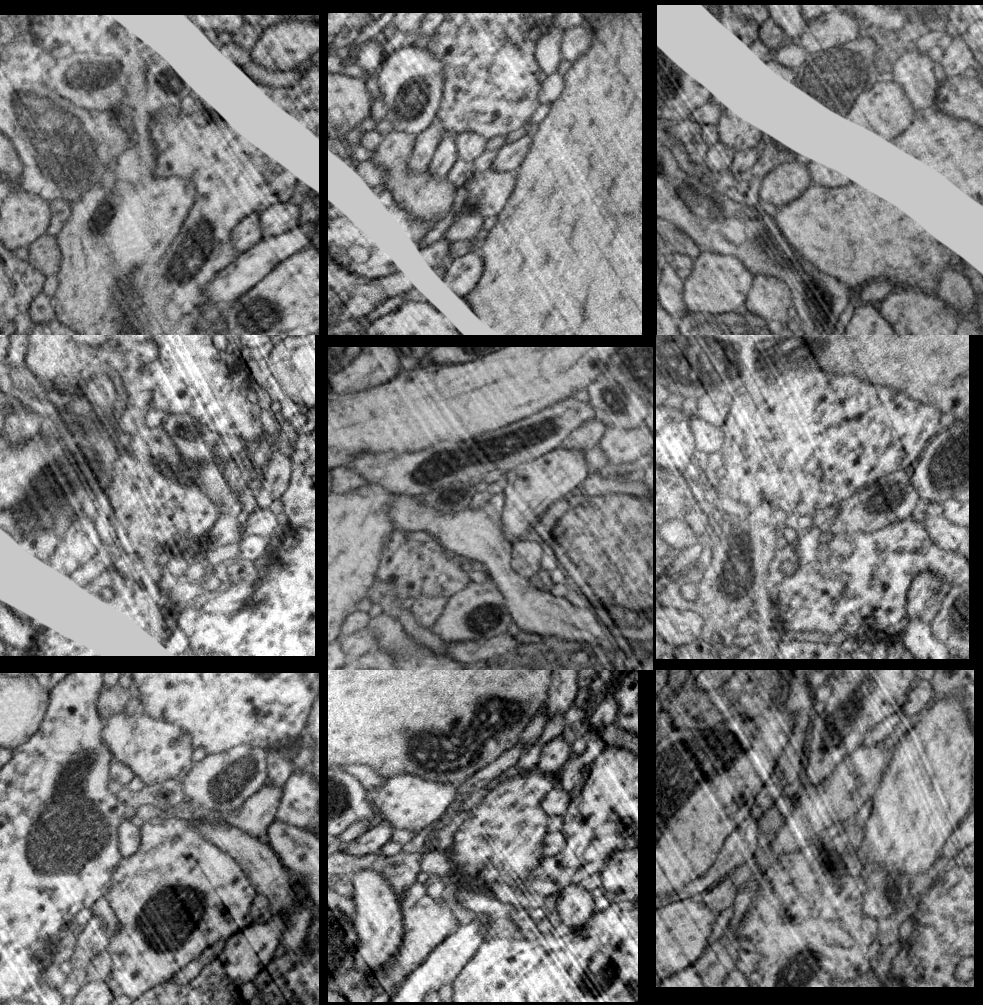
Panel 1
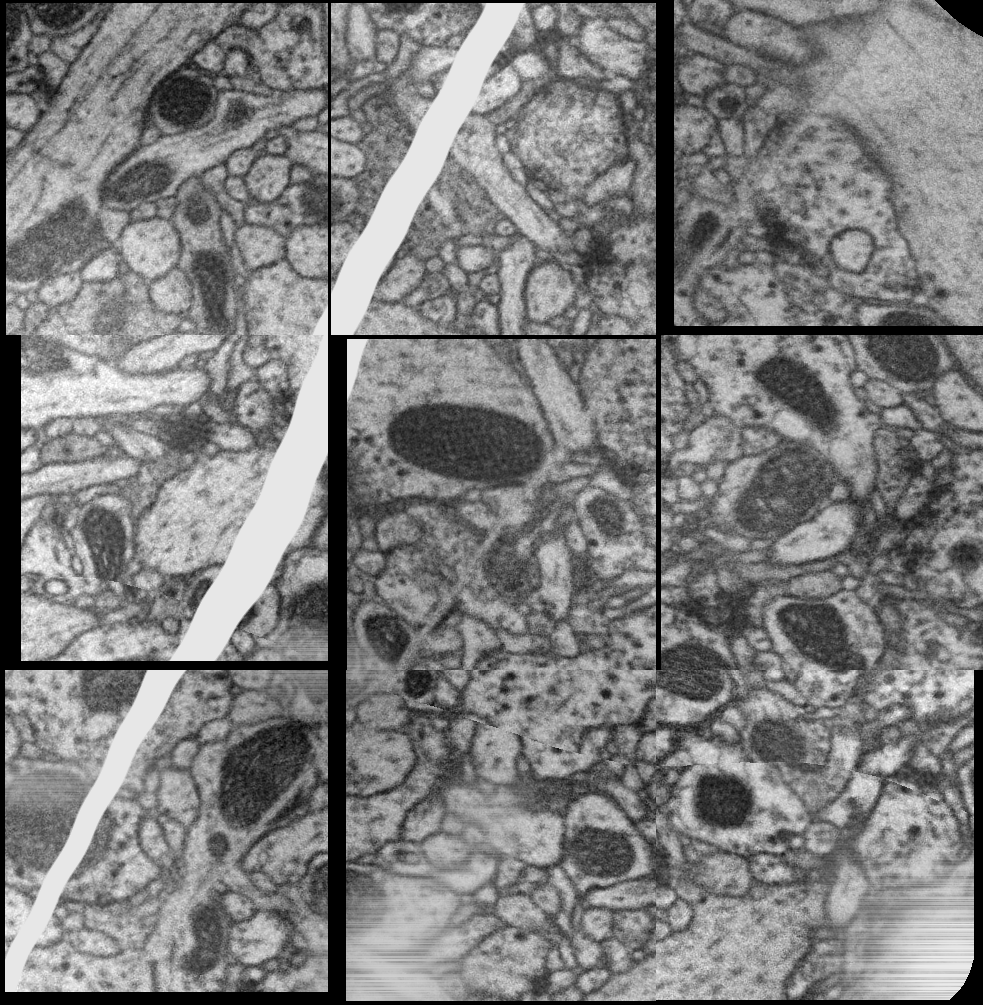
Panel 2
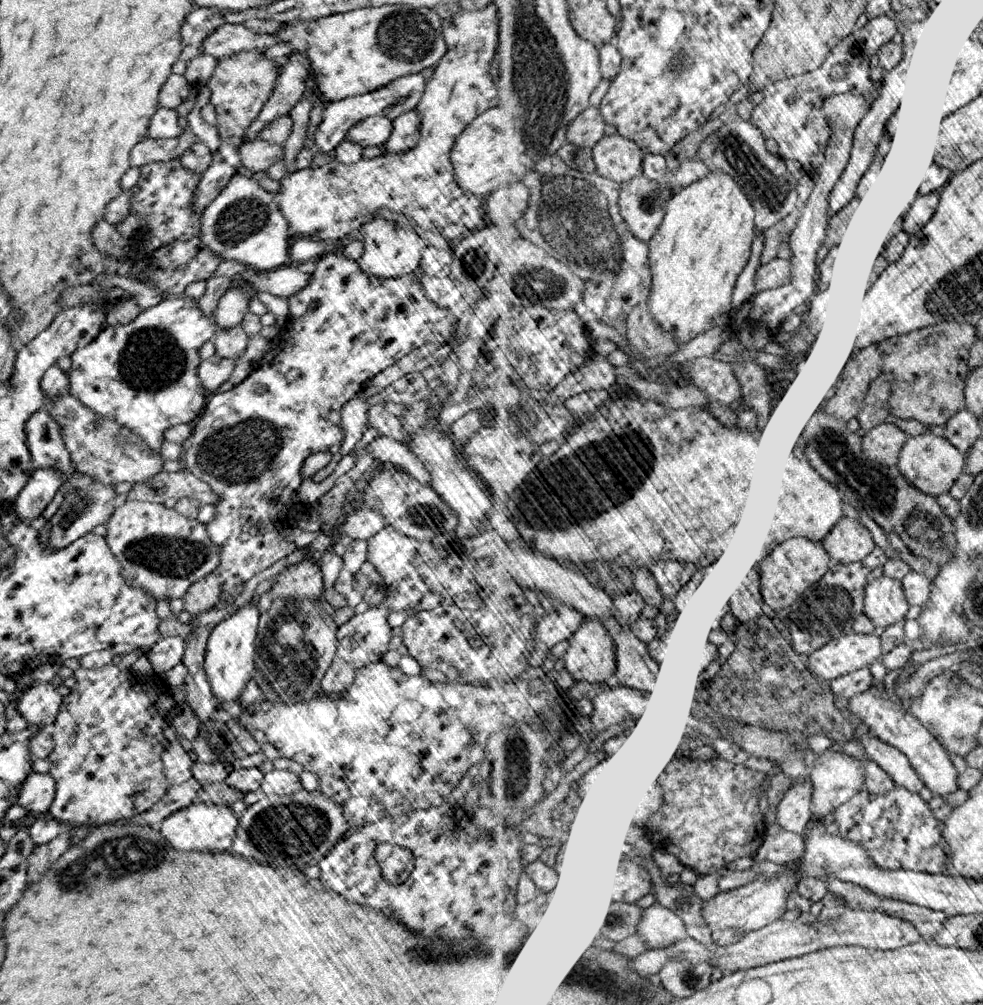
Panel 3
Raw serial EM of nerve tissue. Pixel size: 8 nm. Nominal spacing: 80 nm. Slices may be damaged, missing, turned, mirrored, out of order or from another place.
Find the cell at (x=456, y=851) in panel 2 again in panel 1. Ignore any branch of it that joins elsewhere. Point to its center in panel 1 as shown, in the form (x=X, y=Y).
(x=277, y=219)

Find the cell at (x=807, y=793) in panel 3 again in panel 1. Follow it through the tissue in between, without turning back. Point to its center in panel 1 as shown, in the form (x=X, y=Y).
(x=525, y=557)

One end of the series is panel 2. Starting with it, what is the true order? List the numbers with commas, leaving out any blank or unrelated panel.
2, 3, 1

